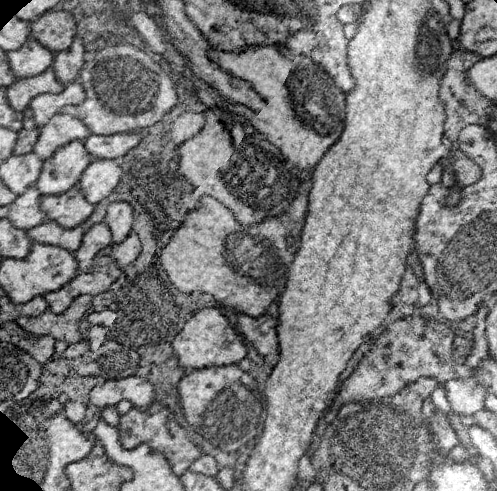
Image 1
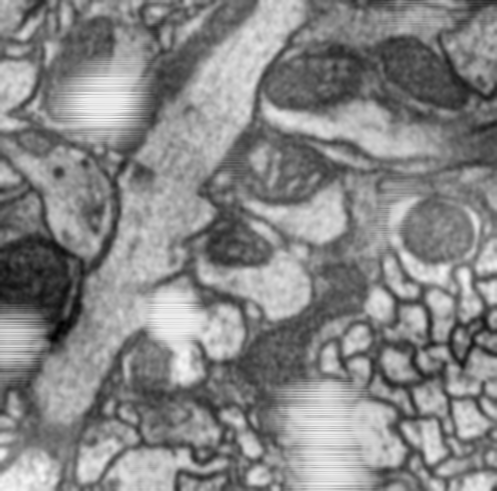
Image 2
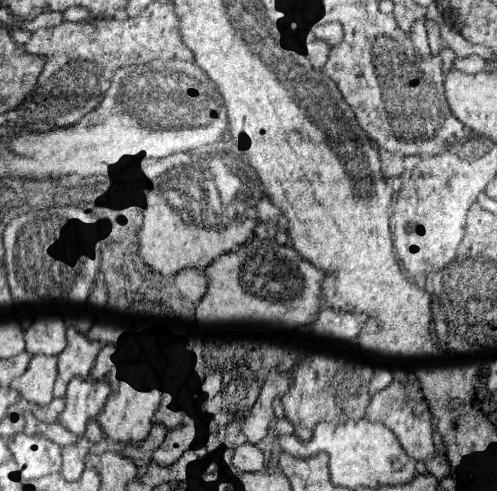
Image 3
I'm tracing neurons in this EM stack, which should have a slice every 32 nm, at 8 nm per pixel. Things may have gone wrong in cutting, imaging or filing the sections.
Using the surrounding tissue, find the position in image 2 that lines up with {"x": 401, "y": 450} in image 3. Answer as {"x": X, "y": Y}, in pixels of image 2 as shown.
{"x": 106, "y": 474}

